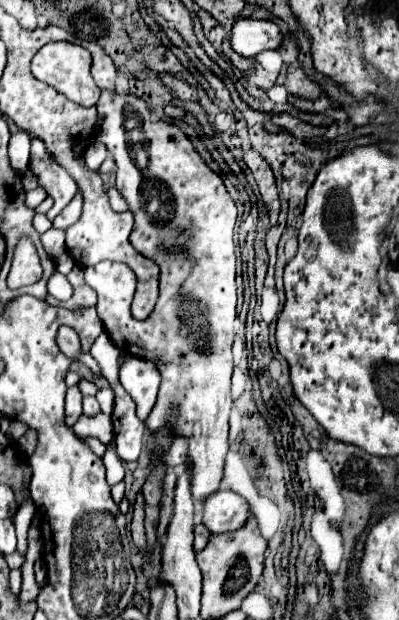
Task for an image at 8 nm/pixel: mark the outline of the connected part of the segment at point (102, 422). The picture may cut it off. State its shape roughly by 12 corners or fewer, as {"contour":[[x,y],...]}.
{"contour":[[81,414],[73,426],[79,438],[95,436],[115,450],[111,416]]}

